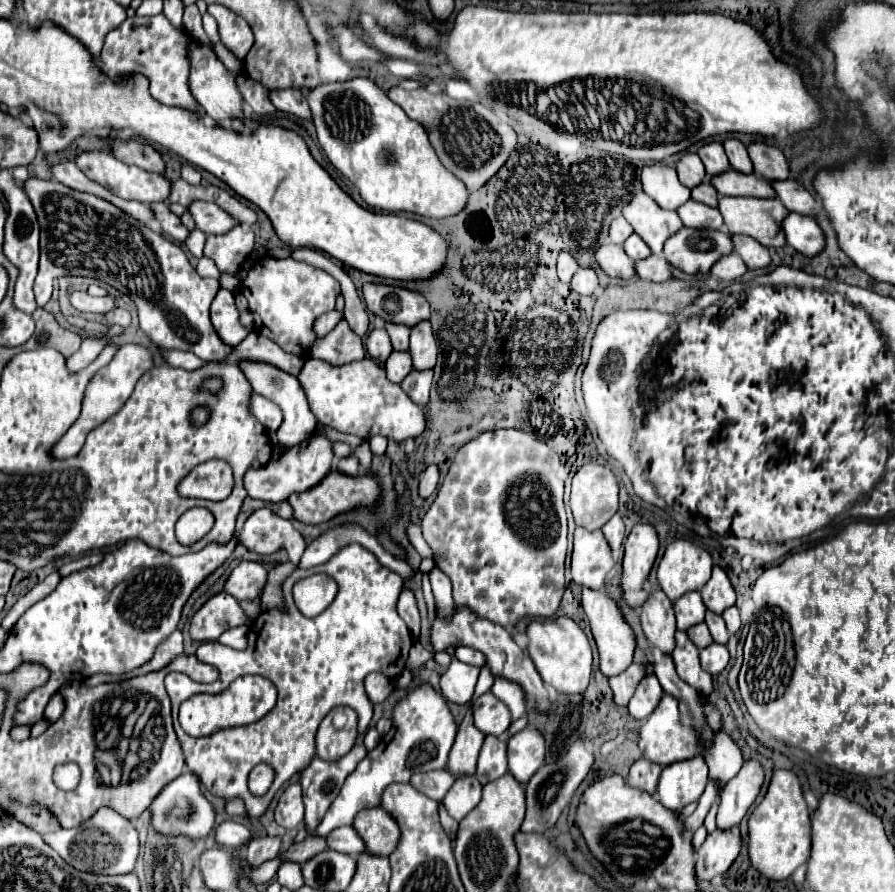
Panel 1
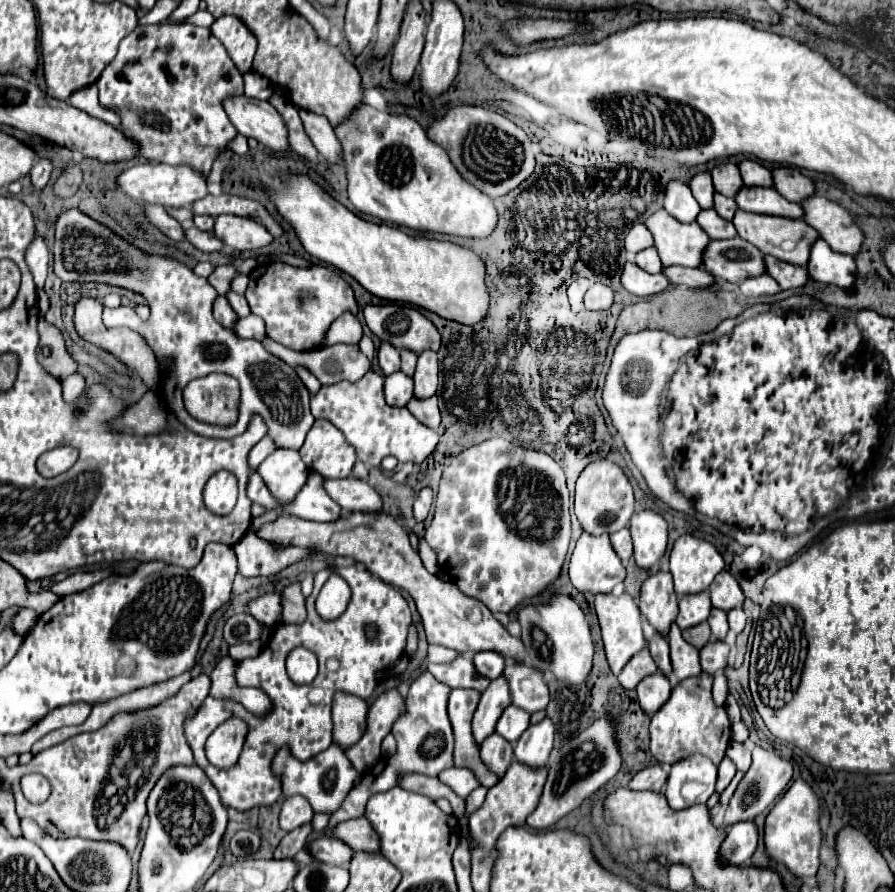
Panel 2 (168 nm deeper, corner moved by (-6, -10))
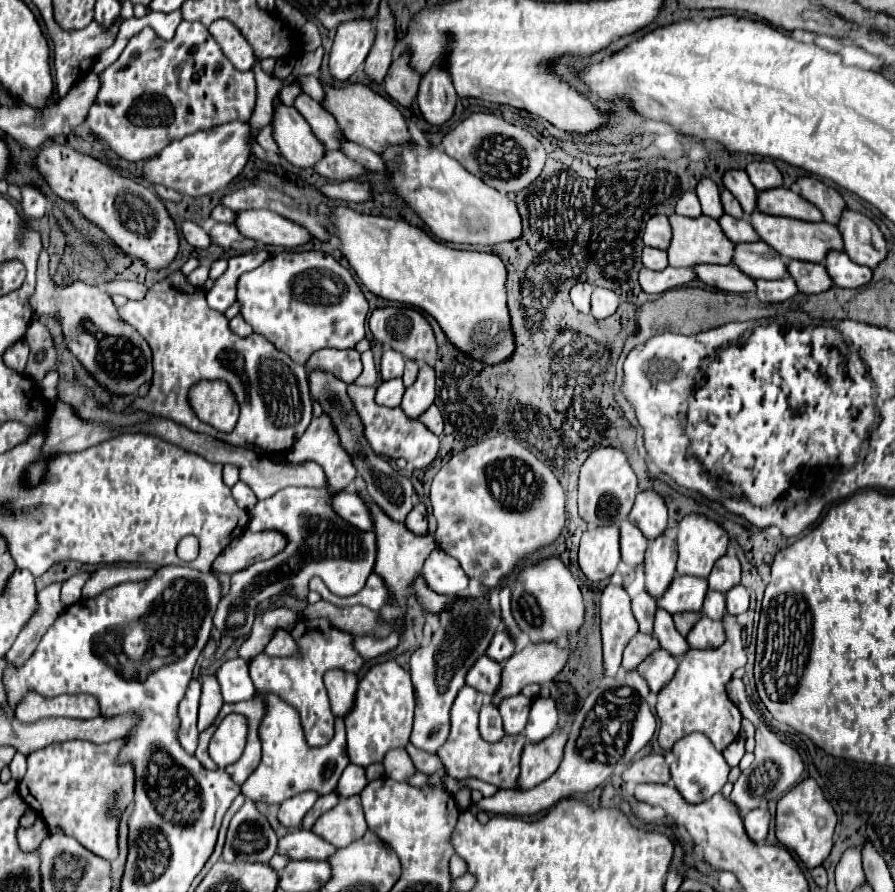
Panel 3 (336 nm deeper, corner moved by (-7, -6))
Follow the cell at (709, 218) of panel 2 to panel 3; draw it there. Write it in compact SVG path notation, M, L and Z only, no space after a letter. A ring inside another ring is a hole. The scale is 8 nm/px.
M723 214L723 216L719 218L719 224L721 224L723 232L727 234L727 238L729 238L731 242L735 242L735 244L757 242L757 240L759 240L759 234L757 234L755 228L751 226L751 222L745 220L745 218L737 220L737 218L729 216L729 214Z

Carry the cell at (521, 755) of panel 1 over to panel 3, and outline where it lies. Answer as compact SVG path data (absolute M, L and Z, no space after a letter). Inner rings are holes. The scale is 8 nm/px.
M537 696L531 704L531 714L529 714L523 734L527 736L529 742L539 742L539 740L547 738L555 728L557 728L555 702L551 698Z

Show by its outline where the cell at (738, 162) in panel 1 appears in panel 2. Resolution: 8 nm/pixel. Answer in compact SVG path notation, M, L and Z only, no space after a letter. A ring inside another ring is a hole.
M742 160L738 164L746 186L772 186L772 174L756 160Z

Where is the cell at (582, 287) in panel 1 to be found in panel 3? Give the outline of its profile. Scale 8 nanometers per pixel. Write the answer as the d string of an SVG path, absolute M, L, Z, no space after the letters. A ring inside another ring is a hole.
M593 288L591 296L591 314L595 320L605 320L617 312L619 296L607 288Z

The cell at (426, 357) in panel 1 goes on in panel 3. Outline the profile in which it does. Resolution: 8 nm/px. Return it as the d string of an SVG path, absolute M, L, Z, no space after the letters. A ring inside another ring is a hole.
M427 364L421 366L417 382L409 386L403 394L399 408L403 408L407 418L419 418L435 400L435 370Z

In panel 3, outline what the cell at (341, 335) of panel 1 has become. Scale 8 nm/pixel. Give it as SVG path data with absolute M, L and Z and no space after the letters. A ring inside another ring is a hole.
M333 348L319 350L307 362L307 368L315 366L333 372L347 384L351 384L361 374L361 358L357 350L333 350Z

